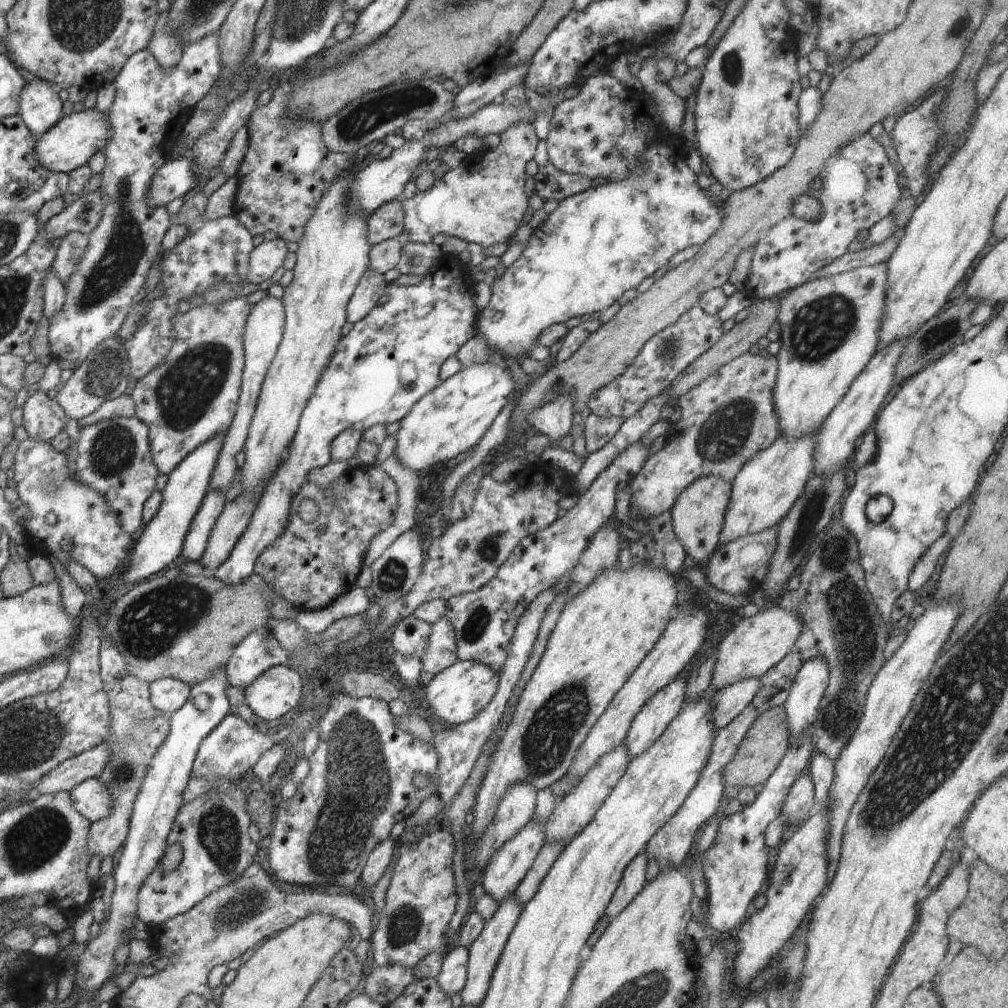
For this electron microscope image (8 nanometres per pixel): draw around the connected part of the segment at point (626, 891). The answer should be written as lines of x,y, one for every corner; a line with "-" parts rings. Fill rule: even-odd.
642,850
624,869
623,877
620,879
618,888
605,910
604,916
608,920
616,918
645,887
647,882
645,876
647,864
648,858
645,855
645,850

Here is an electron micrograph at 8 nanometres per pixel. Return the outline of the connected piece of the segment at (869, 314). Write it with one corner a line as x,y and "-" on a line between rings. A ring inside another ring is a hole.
872,265
828,278
809,280
795,289
776,295
781,349
776,356
777,381
773,388
773,403
777,407
780,433
799,439
803,435
818,432
826,417
846,396
850,385
877,353
887,280
887,265

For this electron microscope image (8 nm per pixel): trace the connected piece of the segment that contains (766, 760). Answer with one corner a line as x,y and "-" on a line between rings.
784,705
775,706
757,716
752,726
747,730
738,750
732,759
722,769
725,786
756,786
765,784
770,775
776,770
786,750
790,747
789,731
787,730
787,714

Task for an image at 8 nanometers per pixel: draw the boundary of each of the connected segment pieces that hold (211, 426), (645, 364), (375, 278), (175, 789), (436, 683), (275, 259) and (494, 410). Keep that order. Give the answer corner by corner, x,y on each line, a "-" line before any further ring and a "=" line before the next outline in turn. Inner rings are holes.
236,297
229,302
224,302
224,304
218,307
206,304
206,306
202,306
200,308
190,308
186,314
178,313
173,320
175,341
171,346
167,358
161,365
158,365
158,368
155,368
150,374
147,374
135,384
131,395
135,402
135,416
144,422
144,424
149,428
149,441
153,454
153,461
159,470
159,474
166,474
166,476
169,476
169,474
182,462
182,459
186,458
186,456
188,456
193,450
196,450
198,446
204,444
206,441
209,441
213,436
224,435
230,428
234,415
237,411
238,399
241,393
242,375
245,367
243,338
245,333
245,324
251,306
252,305
246,300
246,297
=
698,304
688,309
672,326
650,338
618,378
591,396
587,404
590,414
604,418
620,417
624,420
637,415
649,400
666,391
678,375
724,336
722,323
716,315
706,314
=
367,270
365,275
358,281
353,295
347,306
347,321
358,322
362,320
371,308
379,301
387,288
384,277
372,270
=
224,669
220,671
215,671
210,678
206,678
200,684
193,686
191,688
190,698
186,706
180,708
180,710
174,711
170,714
170,726
169,733
164,739
164,742
155,750
154,756
148,765
146,774
144,775
142,784
140,785
140,790
138,791
132,814
129,822
129,831
123,844
120,848
119,854
116,857
116,866
114,869
114,880
115,880
115,890
112,894
110,902
110,916
106,925
102,930
99,931
98,935
94,940
89,941
87,944
87,949
78,958
74,964
76,969
79,968
80,972
77,972
76,979
74,982
74,989
80,988
80,1000
88,999
92,997
92,990
100,989
104,982
106,983
109,978
111,978
119,968
114,963
114,952
120,946
120,944
128,944
129,932
133,929
133,920
137,916
136,910
136,897
138,891
141,889
142,883
146,880
146,877
158,866
160,866
161,858
165,854
165,849
167,846
167,838
170,830
172,830
172,825
175,816
178,814
179,808
182,803
182,793
186,788
186,783
188,778
191,777
191,772
193,769
193,762
195,761
200,743
206,738
207,734
210,734
224,718
233,710
229,698
226,694
226,687
229,685
226,673
-
202,698
208,698
210,700
210,706
206,710
200,710
196,708
196,700
202,700
=
456,661
426,685
426,700
434,716
451,725
471,721
492,699
499,687
499,674
476,661
=
280,237
271,241
265,240
259,246
254,247
249,258
250,272
243,282
270,281
274,272
284,266
284,260
286,260
288,252
285,240
=
498,362
478,363
468,368
460,369
454,376
441,382
434,390
422,397
412,410
400,421
400,428
393,437
396,439
394,456
407,469
413,470
420,475
429,472
434,464
446,463
466,450
475,448
481,438
506,403
514,394
514,378
510,370

